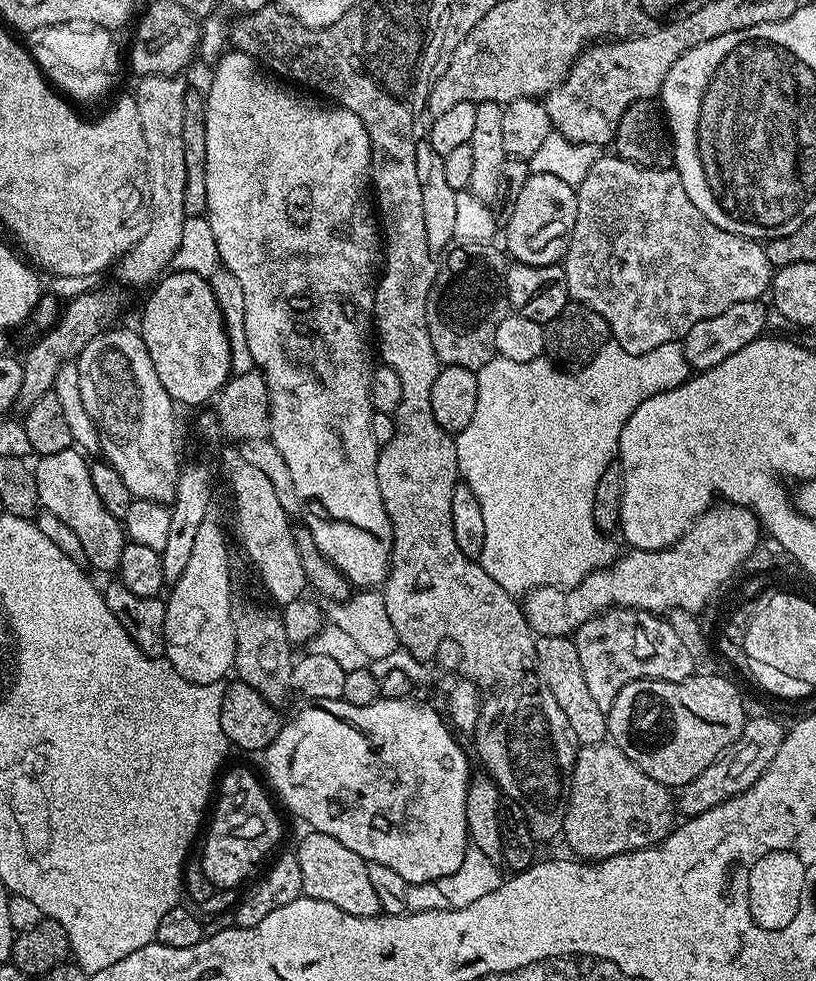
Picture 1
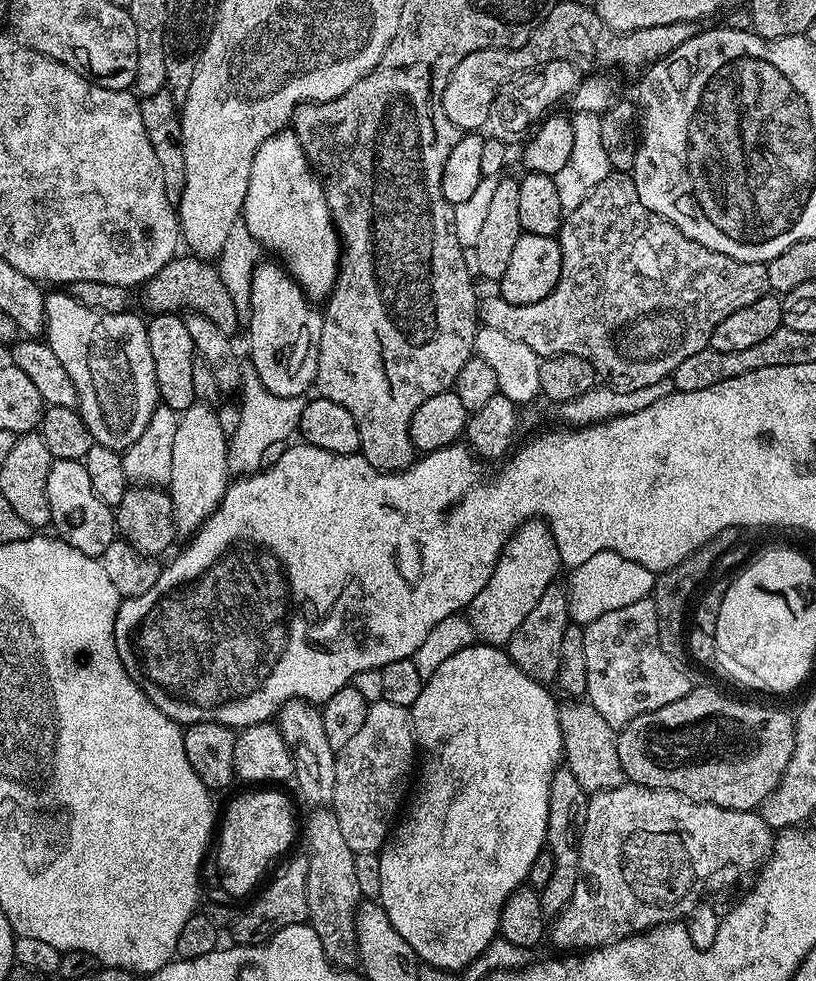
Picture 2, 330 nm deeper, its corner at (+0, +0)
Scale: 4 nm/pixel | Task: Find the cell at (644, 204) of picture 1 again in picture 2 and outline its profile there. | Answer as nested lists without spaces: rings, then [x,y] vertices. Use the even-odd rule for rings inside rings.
[[[613,174],[598,182],[594,194],[563,217],[558,239],[562,266],[554,290],[533,304],[505,304],[499,294],[483,297],[479,323],[526,342],[541,358],[563,352],[578,354],[594,366],[601,381],[622,392],[669,379],[680,362],[708,347],[714,326],[726,314],[734,314],[770,292],[765,265],[735,260],[686,238],[678,226],[642,206],[628,174]]]

